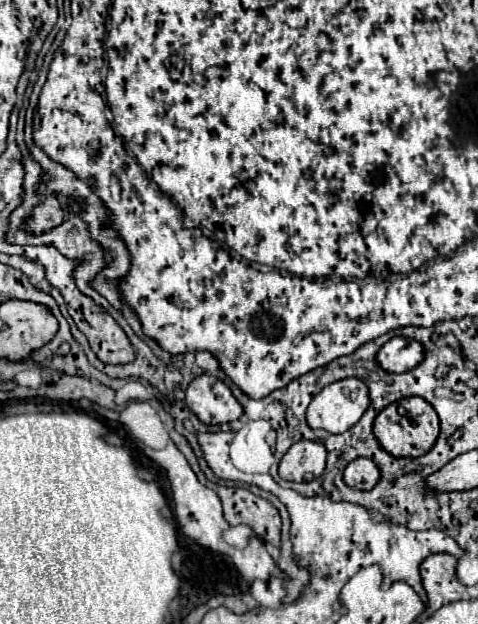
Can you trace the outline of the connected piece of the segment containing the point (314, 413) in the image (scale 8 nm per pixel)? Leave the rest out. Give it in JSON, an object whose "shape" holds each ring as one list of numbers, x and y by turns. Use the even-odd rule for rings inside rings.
{"shape":[[346,378,322,388,306,410,306,422,312,430,342,434,350,430,368,408,368,392,362,380]]}

